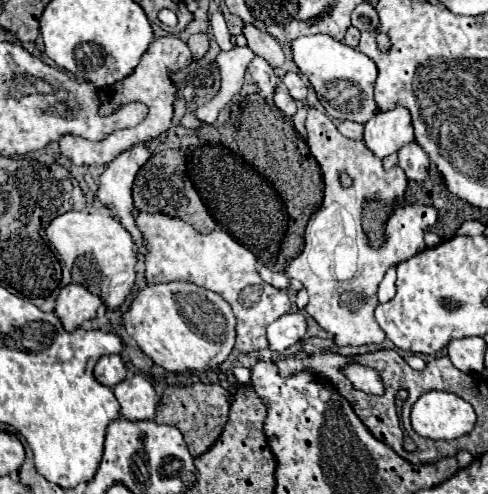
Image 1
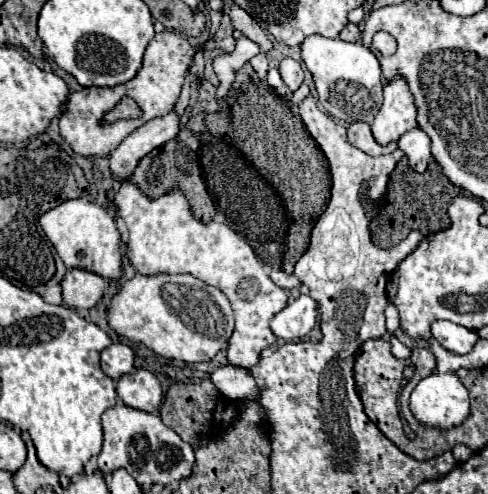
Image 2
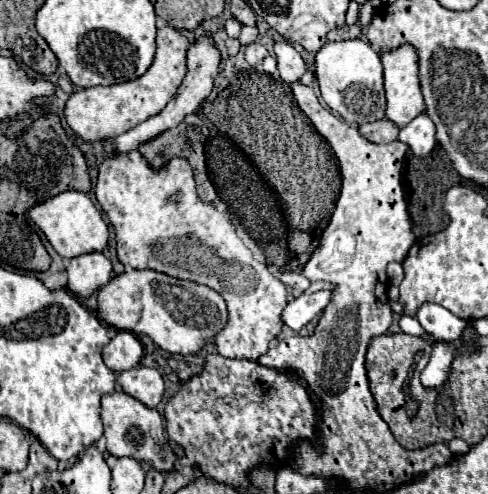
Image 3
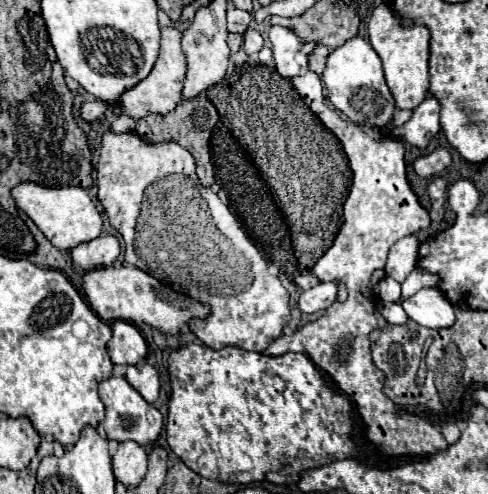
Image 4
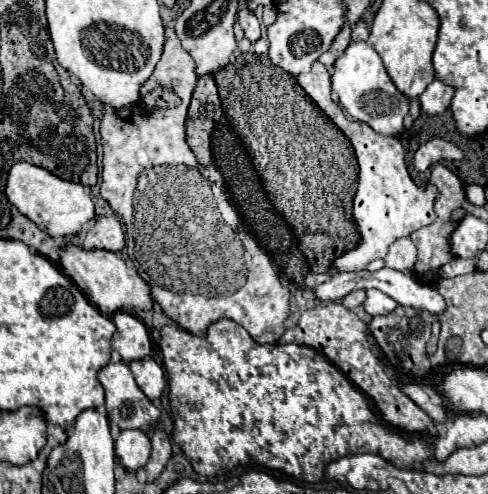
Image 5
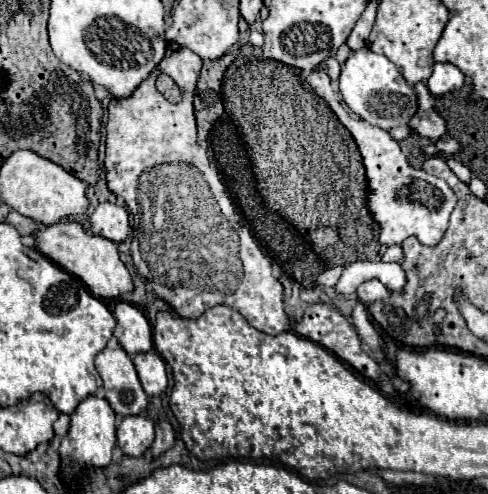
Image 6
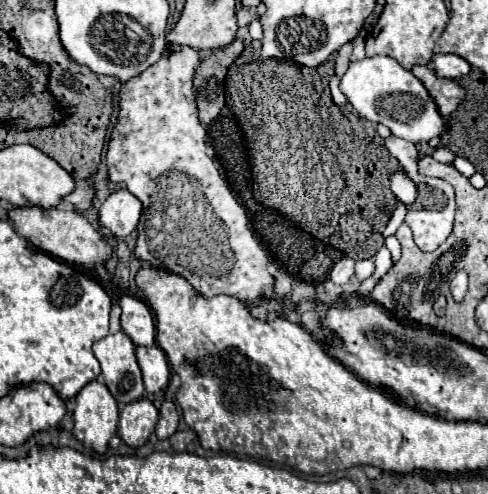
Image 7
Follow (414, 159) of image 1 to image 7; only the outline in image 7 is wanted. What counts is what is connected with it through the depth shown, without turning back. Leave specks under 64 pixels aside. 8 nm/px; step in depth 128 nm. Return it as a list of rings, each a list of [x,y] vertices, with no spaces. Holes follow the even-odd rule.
[[[434,54],[432,68],[438,78],[446,80],[458,80],[462,74],[470,72],[470,64],[466,60],[460,60],[460,56],[452,54]]]

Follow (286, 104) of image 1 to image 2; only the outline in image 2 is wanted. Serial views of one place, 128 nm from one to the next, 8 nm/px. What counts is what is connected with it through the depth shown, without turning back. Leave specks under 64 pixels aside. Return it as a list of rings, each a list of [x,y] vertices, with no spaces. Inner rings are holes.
[[[272,68],[270,72],[268,72],[268,86],[278,94],[278,96],[282,96],[286,102],[290,102],[290,98],[292,98],[292,92],[286,88],[286,84],[282,82],[282,78],[280,78],[280,72],[278,72],[277,68]]]

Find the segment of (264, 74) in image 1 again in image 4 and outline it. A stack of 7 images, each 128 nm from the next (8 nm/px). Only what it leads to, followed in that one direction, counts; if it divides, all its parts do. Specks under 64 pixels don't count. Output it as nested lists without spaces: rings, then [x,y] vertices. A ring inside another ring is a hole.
[[[248,30],[248,32],[244,34],[244,52],[246,52],[248,56],[258,54],[258,52],[262,50],[262,46],[264,46],[264,40],[262,40],[262,36],[260,36],[256,30]]]

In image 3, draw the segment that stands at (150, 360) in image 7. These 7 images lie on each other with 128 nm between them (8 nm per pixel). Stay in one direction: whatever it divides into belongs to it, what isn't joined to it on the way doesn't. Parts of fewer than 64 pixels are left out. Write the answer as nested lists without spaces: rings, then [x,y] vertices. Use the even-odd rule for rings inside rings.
[[[136,366],[118,376],[122,392],[140,400],[148,408],[156,408],[164,396],[164,380],[156,368]]]

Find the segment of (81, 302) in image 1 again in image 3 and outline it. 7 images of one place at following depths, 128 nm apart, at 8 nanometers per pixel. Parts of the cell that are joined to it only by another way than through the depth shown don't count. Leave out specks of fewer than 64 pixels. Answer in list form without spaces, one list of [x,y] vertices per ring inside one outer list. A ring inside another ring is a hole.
[[[102,252],[72,258],[66,266],[68,290],[74,296],[88,298],[106,286],[112,278],[112,262]]]

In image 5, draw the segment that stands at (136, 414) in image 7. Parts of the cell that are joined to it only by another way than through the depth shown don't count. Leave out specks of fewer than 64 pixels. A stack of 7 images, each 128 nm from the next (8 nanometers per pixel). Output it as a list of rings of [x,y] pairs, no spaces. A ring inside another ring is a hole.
[[[124,430],[116,438],[116,458],[128,472],[144,468],[150,458],[150,438],[140,430]]]

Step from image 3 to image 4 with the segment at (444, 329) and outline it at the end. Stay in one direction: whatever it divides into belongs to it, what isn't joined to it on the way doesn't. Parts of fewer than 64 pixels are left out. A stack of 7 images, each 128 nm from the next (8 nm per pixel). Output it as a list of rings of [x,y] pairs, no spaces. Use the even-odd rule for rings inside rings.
[[[422,288],[408,298],[402,308],[416,324],[426,328],[450,328],[456,322],[454,306],[448,304],[436,288]]]

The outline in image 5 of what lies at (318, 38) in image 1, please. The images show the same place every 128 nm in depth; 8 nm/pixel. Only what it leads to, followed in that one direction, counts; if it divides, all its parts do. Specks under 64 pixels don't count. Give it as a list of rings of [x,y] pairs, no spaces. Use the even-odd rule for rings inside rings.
[[[352,42],[334,62],[332,90],[338,94],[340,106],[354,120],[366,122],[374,132],[382,136],[398,136],[402,132],[402,120],[408,114],[410,100],[392,84],[378,52],[366,42]]]

